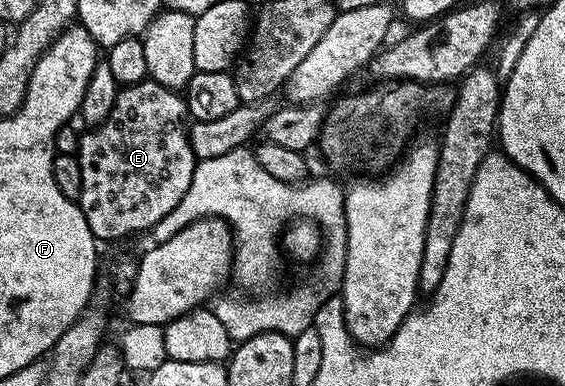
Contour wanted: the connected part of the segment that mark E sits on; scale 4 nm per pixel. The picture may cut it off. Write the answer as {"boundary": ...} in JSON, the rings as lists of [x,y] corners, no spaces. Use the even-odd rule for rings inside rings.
{"boundary":[[[148,77],[140,83],[126,84],[117,101],[113,101],[107,122],[80,134],[77,154],[81,165],[81,197],[77,202],[96,240],[123,239],[157,226],[166,215],[175,215],[181,197],[189,189],[189,181],[193,181],[197,162],[187,142],[188,119],[184,96]]]}

